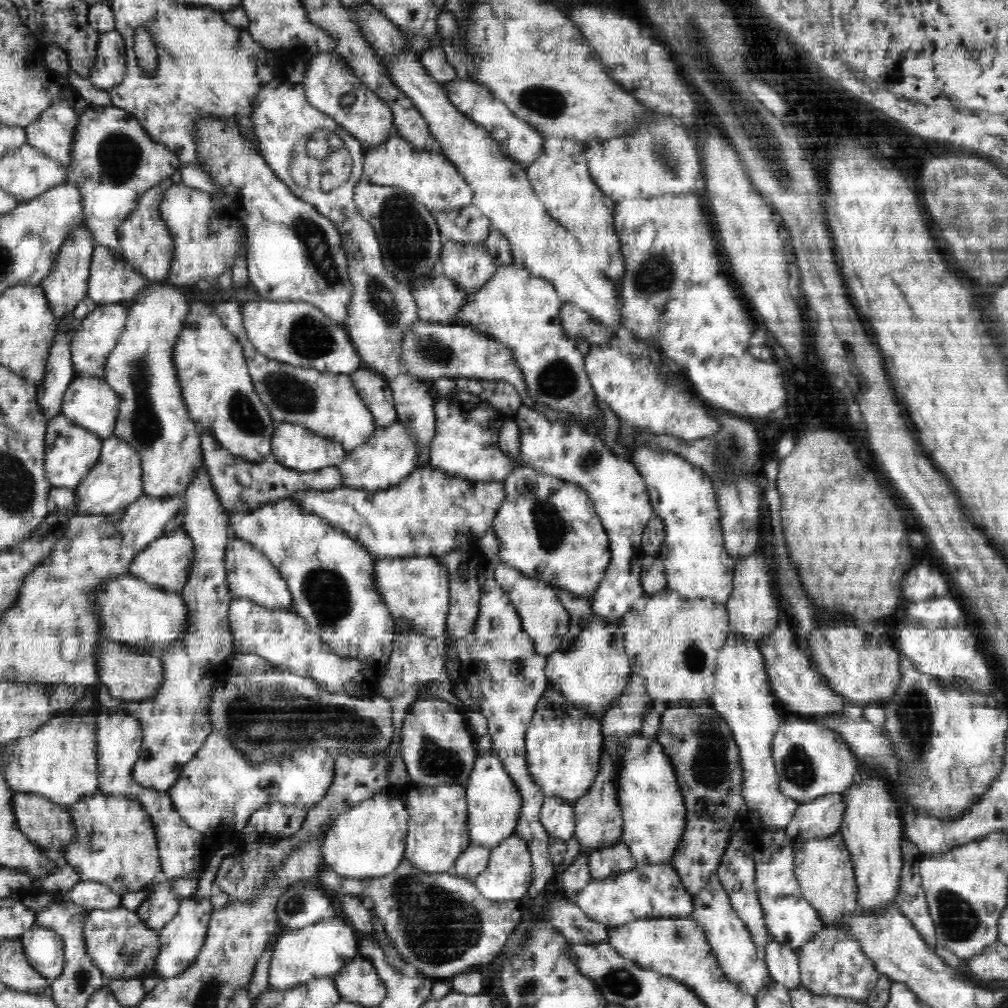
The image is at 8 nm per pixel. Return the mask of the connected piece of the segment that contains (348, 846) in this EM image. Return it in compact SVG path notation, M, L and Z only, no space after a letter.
M389 787L378 790L373 797L362 799L334 819L332 826L325 833L322 858L335 873L357 879L382 877L390 874L404 860L408 820L405 801L403 798L392 797L388 791Z

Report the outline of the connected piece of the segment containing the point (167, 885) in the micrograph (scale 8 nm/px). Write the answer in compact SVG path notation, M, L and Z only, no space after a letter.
M157 879L146 887L148 899L135 912L146 927L158 932L178 914L182 897L173 893L171 879Z

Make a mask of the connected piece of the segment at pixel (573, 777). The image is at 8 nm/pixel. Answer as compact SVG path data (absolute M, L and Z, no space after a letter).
M550 686L538 700L525 734L527 772L546 797L558 797L574 805L588 794L597 778L602 755L600 720L589 712L576 709Z

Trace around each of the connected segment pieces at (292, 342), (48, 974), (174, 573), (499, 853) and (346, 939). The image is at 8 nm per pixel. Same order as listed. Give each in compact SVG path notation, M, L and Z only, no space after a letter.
M258 296L243 303L243 325L256 350L271 359L327 373L352 374L360 368L359 354L348 331L325 315L314 303L282 301Z
M34 924L20 940L29 963L44 979L53 982L62 974L65 950L58 934Z
M183 528L176 529L154 539L154 542L148 543L141 551L131 562L130 574L158 589L181 594L194 562L194 547L190 535Z
M516 834L502 839L496 846L491 847L486 870L483 870L474 880L483 897L490 901L522 900L533 881L533 866L528 843Z
M342 908L334 918L316 922L305 928L292 931L281 930L272 952L272 961L269 967L269 984L274 989L291 989L296 985L308 982L312 978L324 978L334 976L341 971L358 954L359 942L355 928L342 914Z

